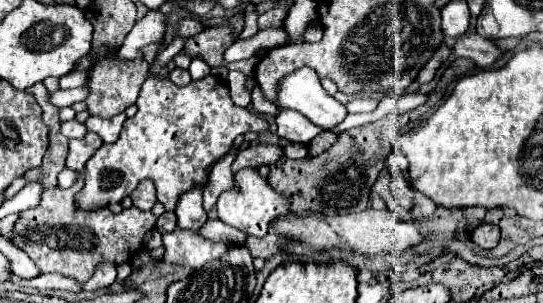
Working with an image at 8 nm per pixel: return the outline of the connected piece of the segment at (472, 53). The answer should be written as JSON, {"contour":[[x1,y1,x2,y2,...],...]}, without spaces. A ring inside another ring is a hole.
{"contour":[[471,33,469,37,467,35,459,37,455,47,453,47,453,53,457,57,469,57,469,59,473,59,479,69,491,67,493,63,497,63,503,57,503,51,493,41,483,39,477,33]]}

